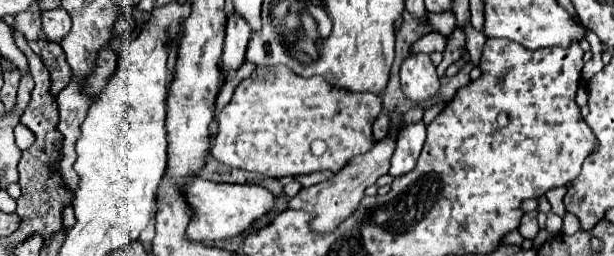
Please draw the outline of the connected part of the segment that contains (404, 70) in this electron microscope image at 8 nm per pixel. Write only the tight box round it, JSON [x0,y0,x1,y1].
[401,53,439,103]

